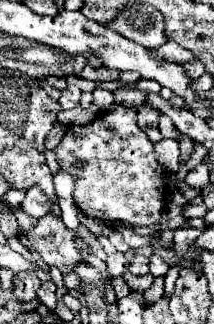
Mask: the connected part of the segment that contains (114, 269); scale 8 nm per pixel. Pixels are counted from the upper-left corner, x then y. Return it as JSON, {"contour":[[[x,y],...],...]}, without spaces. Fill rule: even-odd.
{"contour":[[[95,235],[95,237],[99,239],[101,247],[105,249],[107,257],[109,257],[109,273],[111,273],[111,277],[121,277],[123,273],[127,273],[129,261],[125,259],[125,255],[119,253],[119,251],[111,245],[111,241],[109,241],[105,235]]]}

